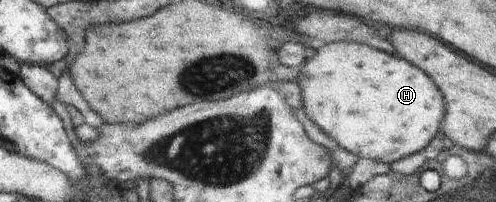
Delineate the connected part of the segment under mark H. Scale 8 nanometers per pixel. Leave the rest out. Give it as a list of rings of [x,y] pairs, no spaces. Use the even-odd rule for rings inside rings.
[[[356,42],[328,43],[303,64],[297,82],[306,115],[357,158],[394,163],[422,151],[444,119],[442,93],[418,67]]]

